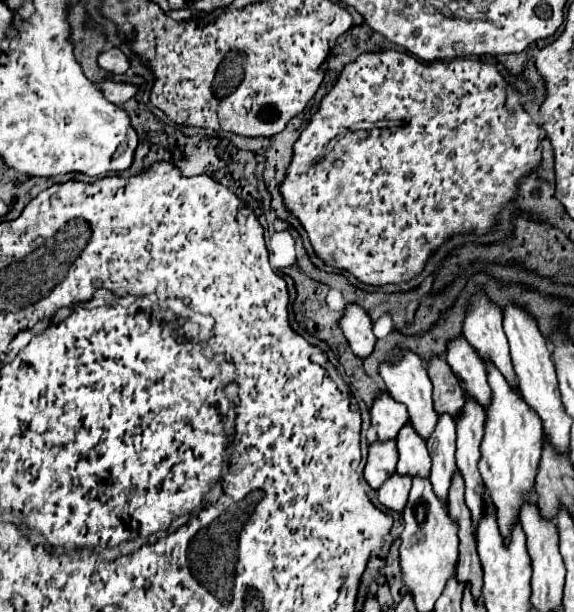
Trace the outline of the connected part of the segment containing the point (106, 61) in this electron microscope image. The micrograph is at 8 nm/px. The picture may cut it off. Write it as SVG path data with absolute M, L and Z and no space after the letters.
M111 48L99 54L97 58L99 68L111 72L111 74L123 74L129 68L129 60L125 58L125 54L119 48Z

